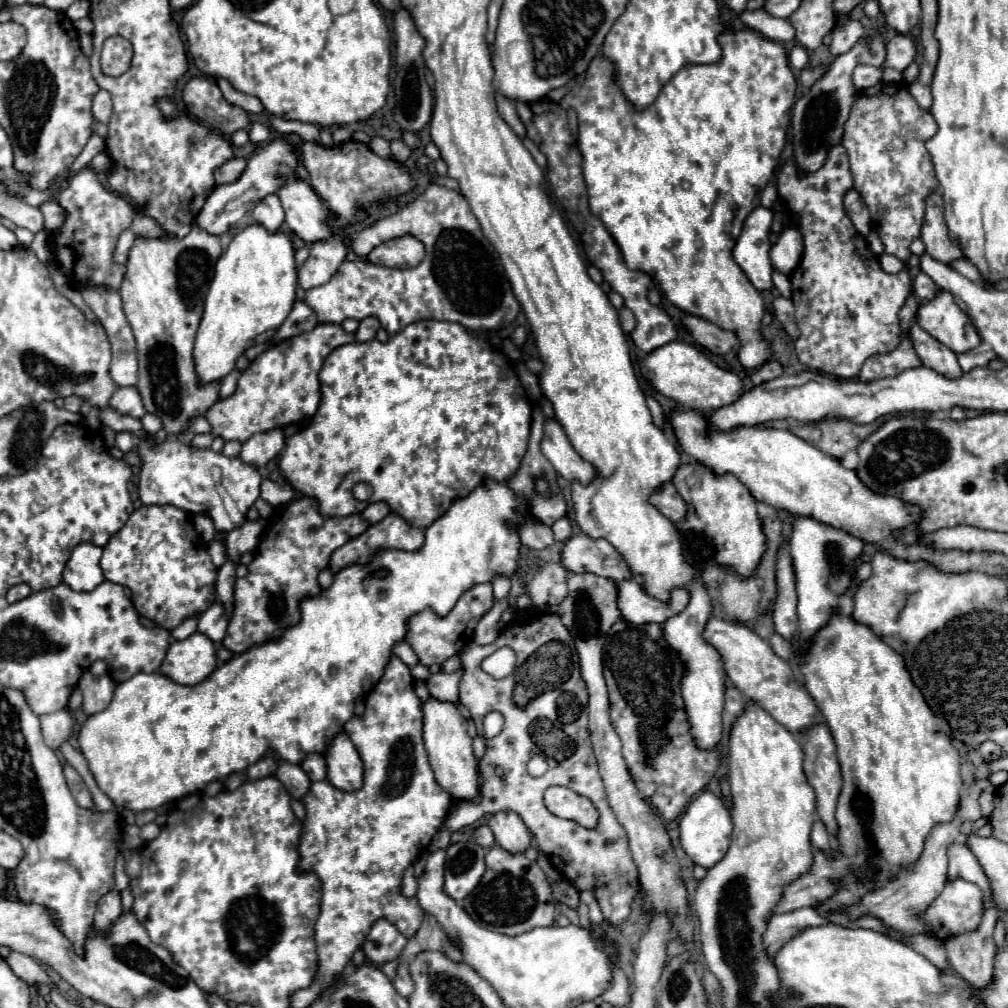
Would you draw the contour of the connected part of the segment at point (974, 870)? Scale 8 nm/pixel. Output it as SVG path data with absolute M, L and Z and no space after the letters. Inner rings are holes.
M952 844L952 848L948 848L948 878L960 878L960 876L968 882L978 884L984 890L984 908L992 906L988 878L980 868L980 864L976 862L976 856L972 856L968 846Z

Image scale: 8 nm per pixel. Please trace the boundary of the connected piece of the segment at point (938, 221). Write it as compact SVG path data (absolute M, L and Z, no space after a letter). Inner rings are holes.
M938 192L926 198L926 218L920 238L926 244L926 252L942 264L952 264L954 260L964 258L958 240L952 240L948 234L948 226L944 222L944 202Z

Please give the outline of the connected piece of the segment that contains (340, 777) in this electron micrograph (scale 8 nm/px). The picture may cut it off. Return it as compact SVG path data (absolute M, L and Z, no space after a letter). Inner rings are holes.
M338 732L328 750L324 752L326 758L326 770L328 770L328 780L344 790L344 792L354 792L362 786L362 760L354 748L354 744L348 740L346 732Z

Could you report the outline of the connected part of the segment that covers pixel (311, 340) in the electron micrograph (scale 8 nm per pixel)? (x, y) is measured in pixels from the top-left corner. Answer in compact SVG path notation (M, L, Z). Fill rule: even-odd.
M376 318L362 320L360 330L356 334L346 334L338 324L318 324L314 330L282 340L274 348L266 350L252 362L246 372L242 372L234 396L216 402L212 408L208 408L206 420L210 422L212 432L216 436L222 436L224 440L246 442L252 434L266 432L272 428L284 428L288 424L296 424L314 416L320 404L318 372L322 368L324 358L338 346L374 340L378 328L380 322Z

